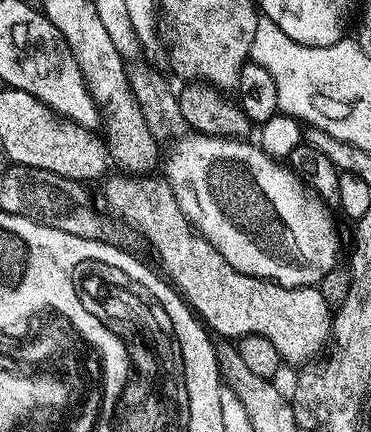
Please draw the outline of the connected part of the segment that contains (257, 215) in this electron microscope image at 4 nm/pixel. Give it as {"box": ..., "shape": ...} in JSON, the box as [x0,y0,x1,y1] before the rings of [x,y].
{"box":[165,132,340,287],"shape":[[[198,132],[188,133],[186,136],[170,143],[171,151],[166,151],[165,164],[167,160],[167,171],[165,177],[167,182],[173,188],[173,196],[181,208],[183,215],[191,221],[192,226],[203,235],[221,256],[237,272],[248,274],[254,278],[265,278],[276,282],[278,286],[314,286],[318,287],[320,280],[340,261],[339,258],[339,230],[335,227],[335,222],[331,219],[328,203],[324,202],[318,194],[312,192],[307,183],[288,168],[280,159],[271,158],[263,151],[263,147],[251,140],[240,140],[237,138],[224,138],[217,135],[207,135]]]}

